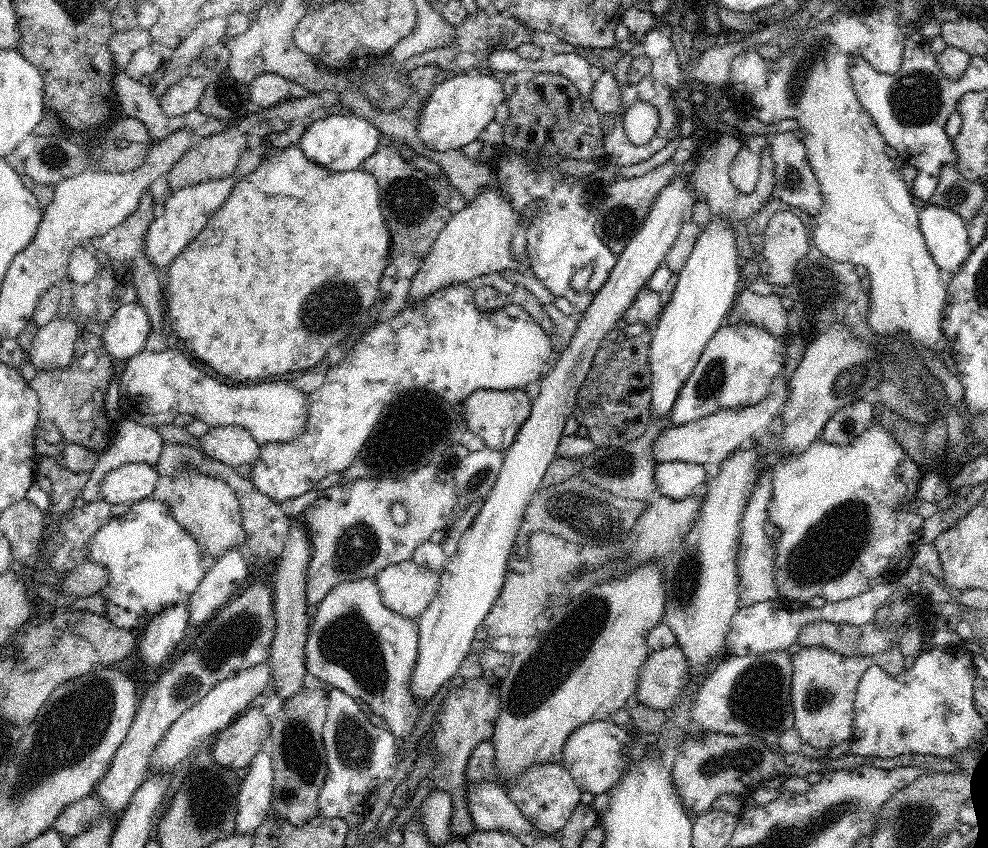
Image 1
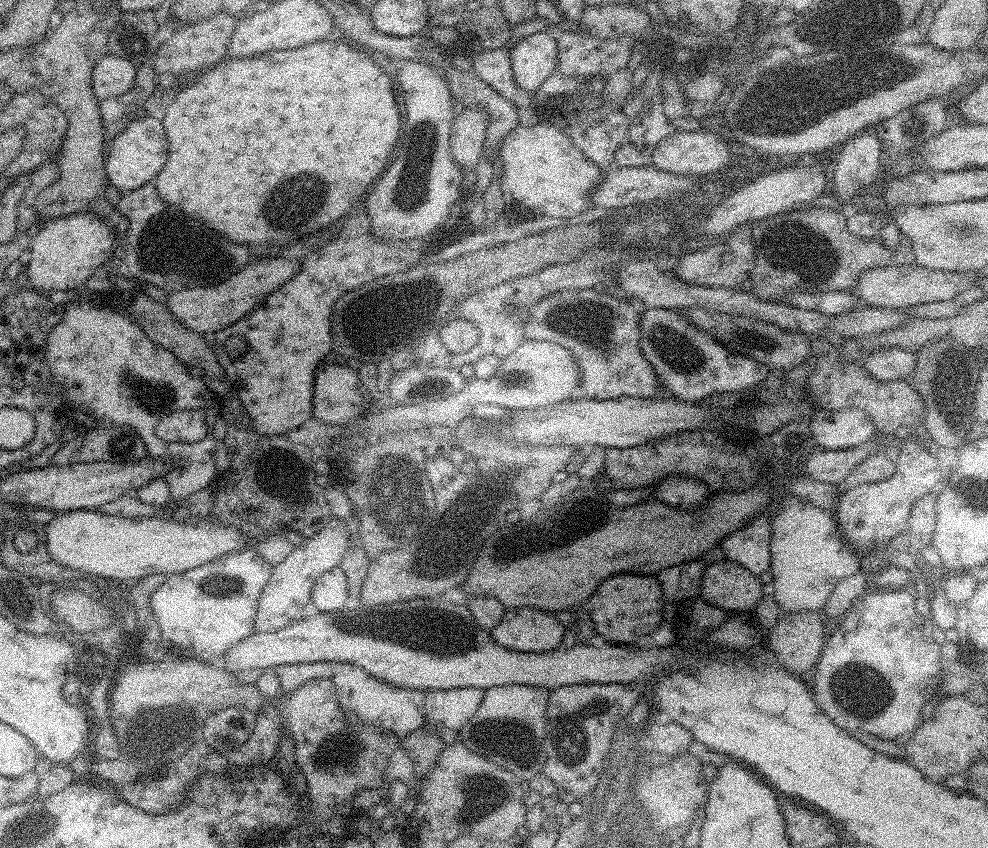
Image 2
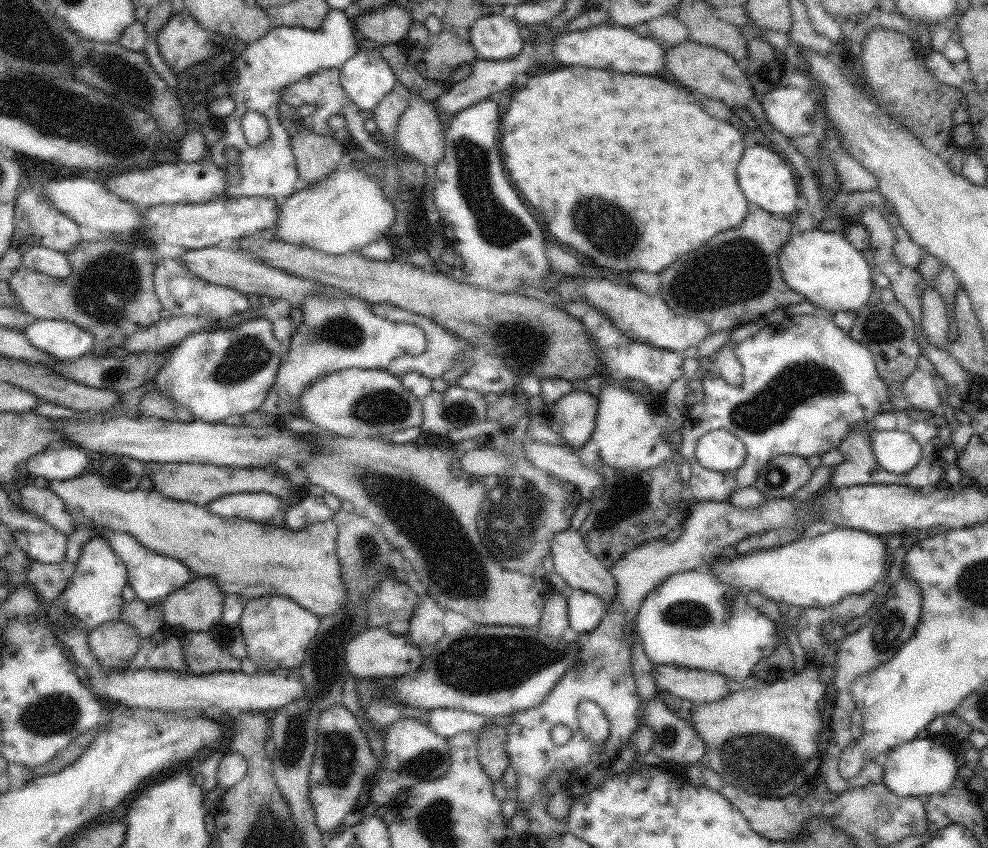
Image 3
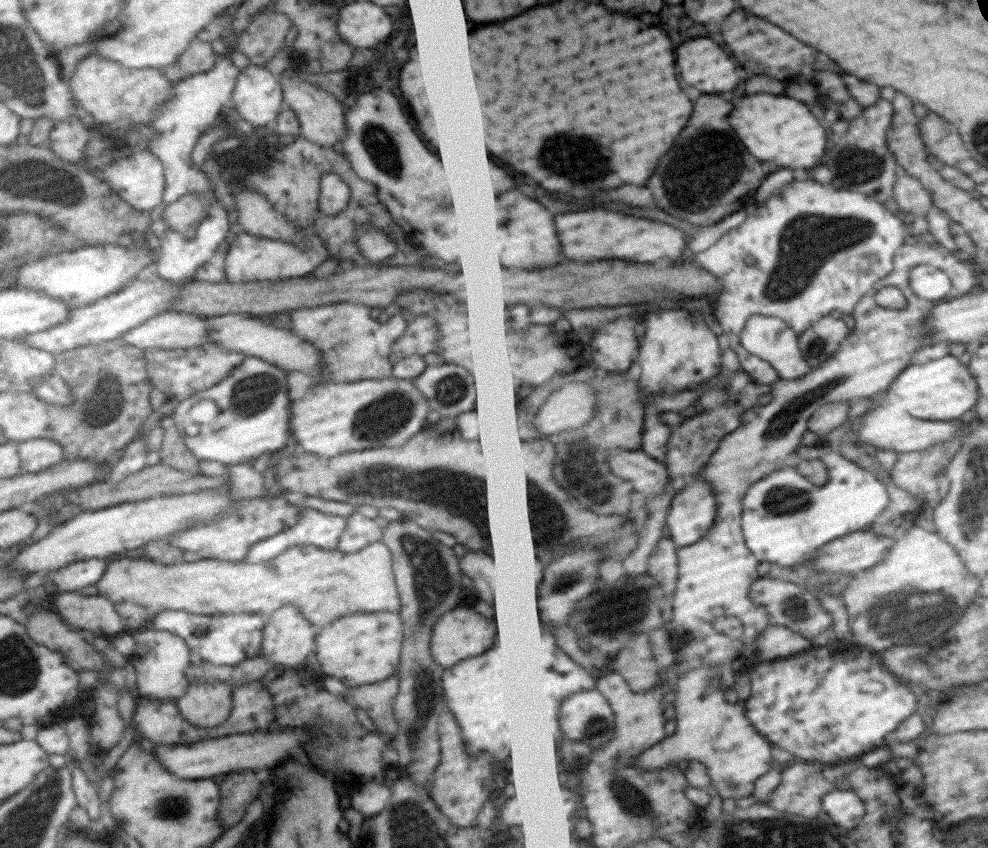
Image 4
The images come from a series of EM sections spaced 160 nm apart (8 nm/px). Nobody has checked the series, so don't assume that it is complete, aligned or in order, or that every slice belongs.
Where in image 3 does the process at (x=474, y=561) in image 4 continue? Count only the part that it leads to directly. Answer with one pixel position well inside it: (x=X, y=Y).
(x=428, y=628)

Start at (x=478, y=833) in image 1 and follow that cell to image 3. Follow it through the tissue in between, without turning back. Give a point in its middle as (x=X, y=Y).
(x=154, y=577)

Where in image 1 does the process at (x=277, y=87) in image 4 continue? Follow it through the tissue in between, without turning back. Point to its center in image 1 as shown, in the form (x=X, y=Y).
(x=134, y=481)

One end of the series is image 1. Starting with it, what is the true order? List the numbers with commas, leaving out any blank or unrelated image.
1, 2, 3, 4

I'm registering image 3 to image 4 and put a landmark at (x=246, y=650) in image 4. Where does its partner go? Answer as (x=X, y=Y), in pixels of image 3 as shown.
(x=173, y=592)

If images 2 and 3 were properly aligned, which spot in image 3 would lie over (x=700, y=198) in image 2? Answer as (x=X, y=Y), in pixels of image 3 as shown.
(x=205, y=225)

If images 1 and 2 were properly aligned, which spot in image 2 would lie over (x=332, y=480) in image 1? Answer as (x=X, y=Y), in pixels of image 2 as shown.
(x=455, y=261)

